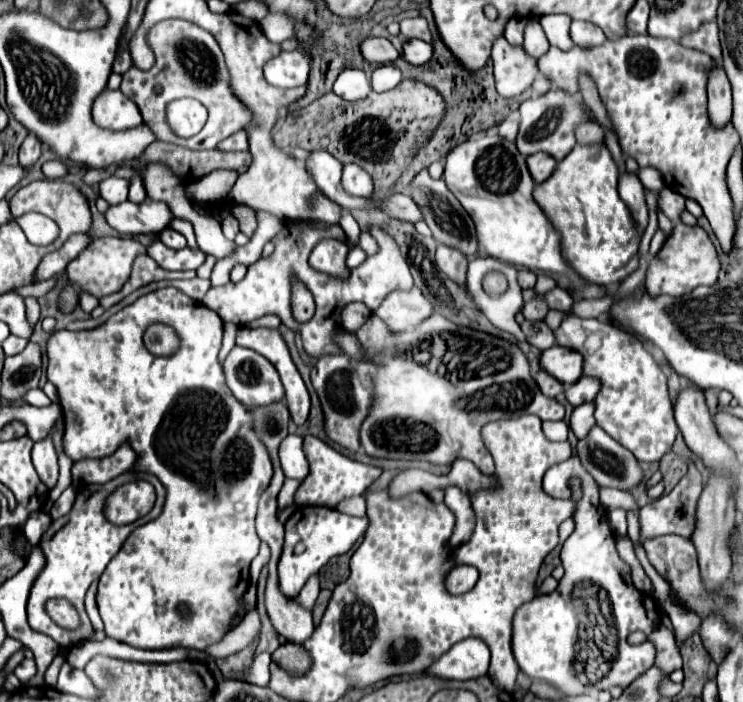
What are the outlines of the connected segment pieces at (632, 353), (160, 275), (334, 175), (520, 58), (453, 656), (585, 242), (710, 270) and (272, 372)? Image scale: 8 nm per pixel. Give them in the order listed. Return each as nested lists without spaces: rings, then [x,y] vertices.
[[[567,316],[555,330],[555,344],[579,352],[585,362],[583,374],[595,376],[603,384],[603,390],[595,396],[597,426],[625,446],[637,460],[659,462],[673,446],[677,424],[667,394],[667,376],[641,340],[631,332],[595,318]]]
[[[147,254],[143,256],[137,256],[135,258],[135,264],[133,264],[133,270],[131,270],[131,276],[127,280],[127,284],[123,284],[123,288],[107,298],[101,298],[101,306],[103,308],[111,308],[113,304],[121,302],[125,296],[129,296],[129,292],[149,284],[149,282],[157,282],[157,280],[175,280],[175,278],[195,278],[195,272],[189,270],[189,272],[169,272],[169,270],[163,270],[157,266],[157,262],[153,258],[149,258]]]
[[[323,150],[313,152],[311,158],[305,162],[305,166],[311,172],[319,190],[323,194],[327,194],[333,202],[337,202],[341,208],[361,210],[361,208],[375,206],[375,202],[371,198],[357,198],[357,196],[351,196],[351,194],[343,192],[343,186],[341,186],[343,164],[339,160],[335,160],[329,152],[323,152]]]
[[[497,38],[493,44],[495,86],[503,98],[517,98],[531,88],[539,68],[533,56],[527,56],[522,45],[511,46],[505,38]]]
[[[469,638],[455,644],[449,652],[445,652],[439,660],[435,660],[435,666],[427,668],[425,672],[429,676],[439,676],[447,680],[473,680],[475,676],[487,674],[487,662],[489,652],[483,640]]]
[[[577,144],[569,152],[569,156],[555,166],[555,172],[543,184],[535,186],[535,202],[539,204],[539,208],[543,208],[543,212],[547,212],[547,220],[551,220],[551,226],[561,234],[563,260],[567,260],[567,264],[575,268],[577,276],[583,276],[583,280],[599,286],[617,286],[639,266],[637,250],[641,238],[627,206],[617,194],[617,180],[619,170],[605,146]]]
[[[679,222],[671,236],[665,240],[663,248],[659,250],[659,254],[649,262],[649,270],[647,270],[647,292],[651,296],[683,296],[691,290],[695,290],[697,286],[711,286],[717,282],[719,276],[719,256],[717,250],[709,238],[709,234],[701,228],[701,226],[687,226],[683,222]]]
[[[235,346],[223,362],[227,386],[245,406],[265,406],[283,400],[283,384],[273,364],[253,350]]]

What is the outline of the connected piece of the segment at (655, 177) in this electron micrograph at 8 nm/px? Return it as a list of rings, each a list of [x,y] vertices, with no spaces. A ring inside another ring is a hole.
[[[641,168],[639,170],[639,180],[643,180],[643,186],[649,188],[649,190],[659,190],[663,188],[663,180],[661,180],[661,174],[655,170],[655,168]]]

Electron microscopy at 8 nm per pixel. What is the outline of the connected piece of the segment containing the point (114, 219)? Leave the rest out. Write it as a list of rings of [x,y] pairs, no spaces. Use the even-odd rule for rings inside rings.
[[[129,200],[109,206],[105,212],[105,220],[121,234],[147,234],[147,232],[161,232],[167,228],[169,220],[173,218],[171,210],[165,202],[145,200],[141,204],[133,204]]]

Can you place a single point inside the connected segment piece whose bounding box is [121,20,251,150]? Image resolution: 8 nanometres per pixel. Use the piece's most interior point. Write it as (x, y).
(188, 63)

